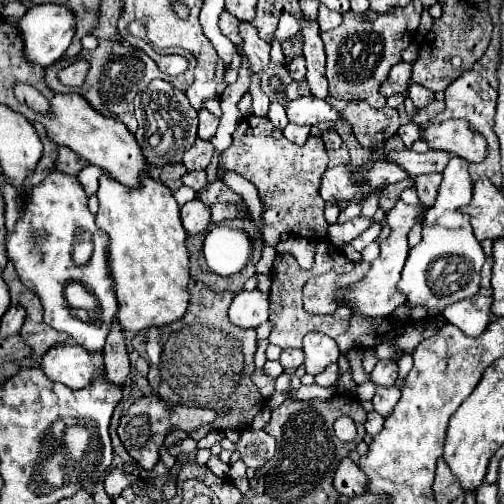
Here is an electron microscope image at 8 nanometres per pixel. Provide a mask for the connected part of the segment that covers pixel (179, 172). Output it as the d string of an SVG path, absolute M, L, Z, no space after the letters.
M167 164L167 166L163 166L163 168L159 170L159 180L175 192L177 188L183 186L181 176L183 176L185 172L187 172L187 168L185 168L183 164Z

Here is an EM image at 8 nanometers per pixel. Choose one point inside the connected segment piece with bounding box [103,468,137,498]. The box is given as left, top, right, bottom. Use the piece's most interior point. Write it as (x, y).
(116, 480)

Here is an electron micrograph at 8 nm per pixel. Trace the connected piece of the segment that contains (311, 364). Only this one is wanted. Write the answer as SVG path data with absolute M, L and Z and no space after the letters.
M311 332L303 338L303 352L305 352L305 370L309 374L323 372L329 364L337 362L339 348L333 338L327 338L325 334Z

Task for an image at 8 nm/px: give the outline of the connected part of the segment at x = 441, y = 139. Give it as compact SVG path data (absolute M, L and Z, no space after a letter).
M451 120L443 124L431 124L421 130L423 140L433 150L443 150L451 156L461 156L467 162L481 162L487 152L487 142L479 132L471 130L465 120Z

